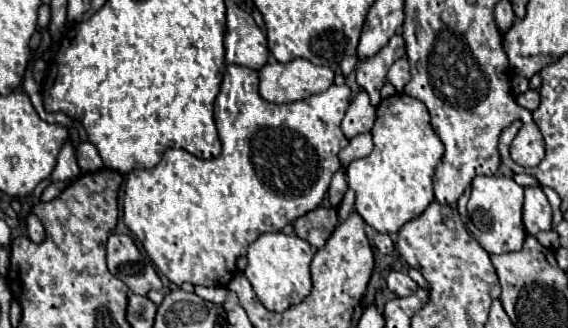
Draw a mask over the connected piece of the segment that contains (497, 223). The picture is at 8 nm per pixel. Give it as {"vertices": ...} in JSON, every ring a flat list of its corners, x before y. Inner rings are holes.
{"vertices":[[475,176,467,194,459,198,459,214,469,234,489,252,489,254,505,254,515,252,523,246,527,234,523,234,523,188,505,176]]}

